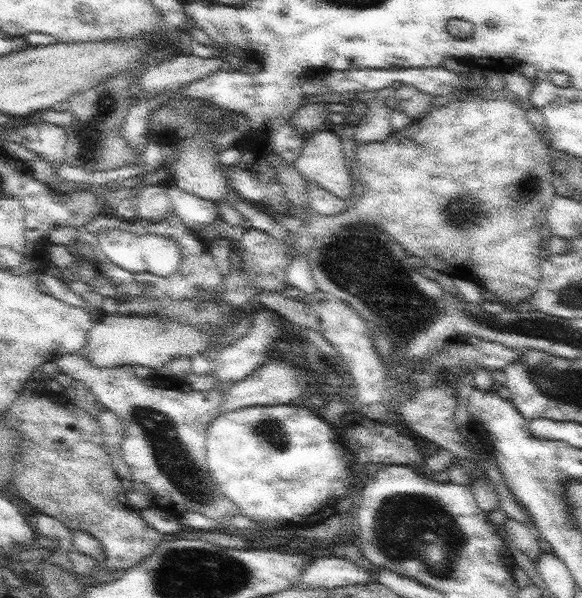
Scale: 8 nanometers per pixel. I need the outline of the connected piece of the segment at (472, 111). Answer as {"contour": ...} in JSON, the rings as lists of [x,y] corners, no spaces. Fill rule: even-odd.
{"contour":[[[473,96],[472,98],[459,98],[450,101],[445,105],[438,106],[437,109],[430,111],[430,114],[425,114],[419,120],[414,120],[405,130],[394,131],[388,138],[379,142],[372,142],[357,146],[356,164],[357,173],[360,175],[360,183],[363,185],[363,194],[360,200],[339,216],[312,215],[311,221],[303,227],[300,232],[295,232],[292,236],[286,236],[282,239],[277,239],[269,235],[263,230],[249,229],[244,232],[240,242],[243,245],[243,251],[240,251],[240,256],[244,266],[242,268],[233,268],[229,270],[229,274],[225,276],[223,281],[223,292],[218,300],[224,304],[241,309],[249,300],[255,299],[257,292],[284,292],[286,291],[287,283],[287,268],[294,255],[290,249],[296,249],[298,253],[305,253],[311,248],[318,237],[324,232],[335,233],[341,228],[347,226],[359,226],[361,224],[373,224],[375,228],[384,231],[388,237],[392,237],[409,255],[420,257],[424,261],[425,266],[437,269],[440,273],[450,275],[452,278],[460,277],[461,279],[469,280],[485,290],[494,294],[500,302],[503,302],[512,307],[515,304],[521,303],[526,306],[526,301],[531,298],[537,291],[539,282],[541,282],[542,267],[541,262],[541,227],[545,224],[547,211],[551,208],[553,198],[557,195],[555,185],[553,184],[553,161],[551,160],[550,142],[547,135],[533,127],[529,123],[527,117],[527,106],[518,107],[515,102],[509,98],[499,98],[486,100],[483,96]]]}

